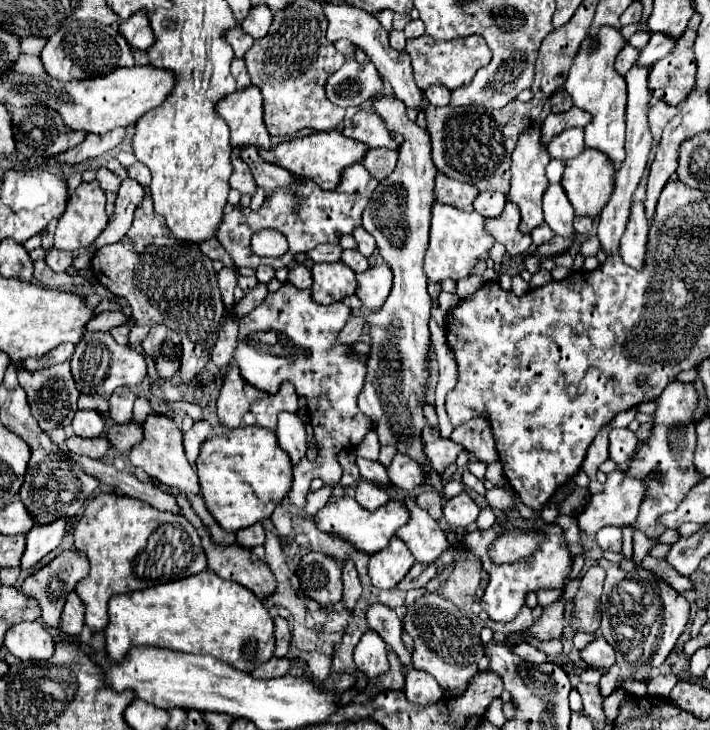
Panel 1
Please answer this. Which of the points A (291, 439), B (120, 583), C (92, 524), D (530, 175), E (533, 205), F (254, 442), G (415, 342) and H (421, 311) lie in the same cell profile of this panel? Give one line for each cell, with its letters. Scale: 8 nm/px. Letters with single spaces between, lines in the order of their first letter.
A
B C
D E
F
G H

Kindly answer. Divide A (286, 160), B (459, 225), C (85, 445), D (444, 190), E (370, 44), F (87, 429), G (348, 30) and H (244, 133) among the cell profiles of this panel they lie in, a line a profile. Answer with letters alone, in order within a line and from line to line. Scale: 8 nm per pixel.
A
B
C
D
E G
F
H

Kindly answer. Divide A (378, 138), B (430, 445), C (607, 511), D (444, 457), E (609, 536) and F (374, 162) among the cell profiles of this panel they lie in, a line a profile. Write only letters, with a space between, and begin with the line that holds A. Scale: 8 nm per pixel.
A
B D
C
E
F

